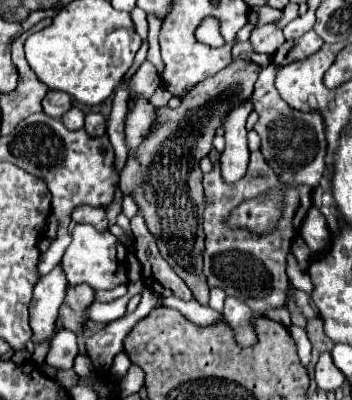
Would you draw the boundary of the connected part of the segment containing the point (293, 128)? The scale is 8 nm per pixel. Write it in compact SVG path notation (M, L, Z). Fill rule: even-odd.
M310 30L304 36L296 38L296 40L288 40L286 44L280 46L278 54L272 56L272 62L260 70L256 86L254 86L254 94L252 94L252 104L254 110L258 112L258 122L254 124L254 130L260 136L260 152L264 154L266 164L278 174L278 180L290 188L296 188L300 184L312 186L316 188L324 176L326 170L326 126L324 126L324 118L320 112L296 112L292 110L278 94L278 90L274 88L274 78L276 78L276 70L282 64L290 64L296 60L302 60L310 54L314 54L314 50L320 50L322 46L322 38Z

